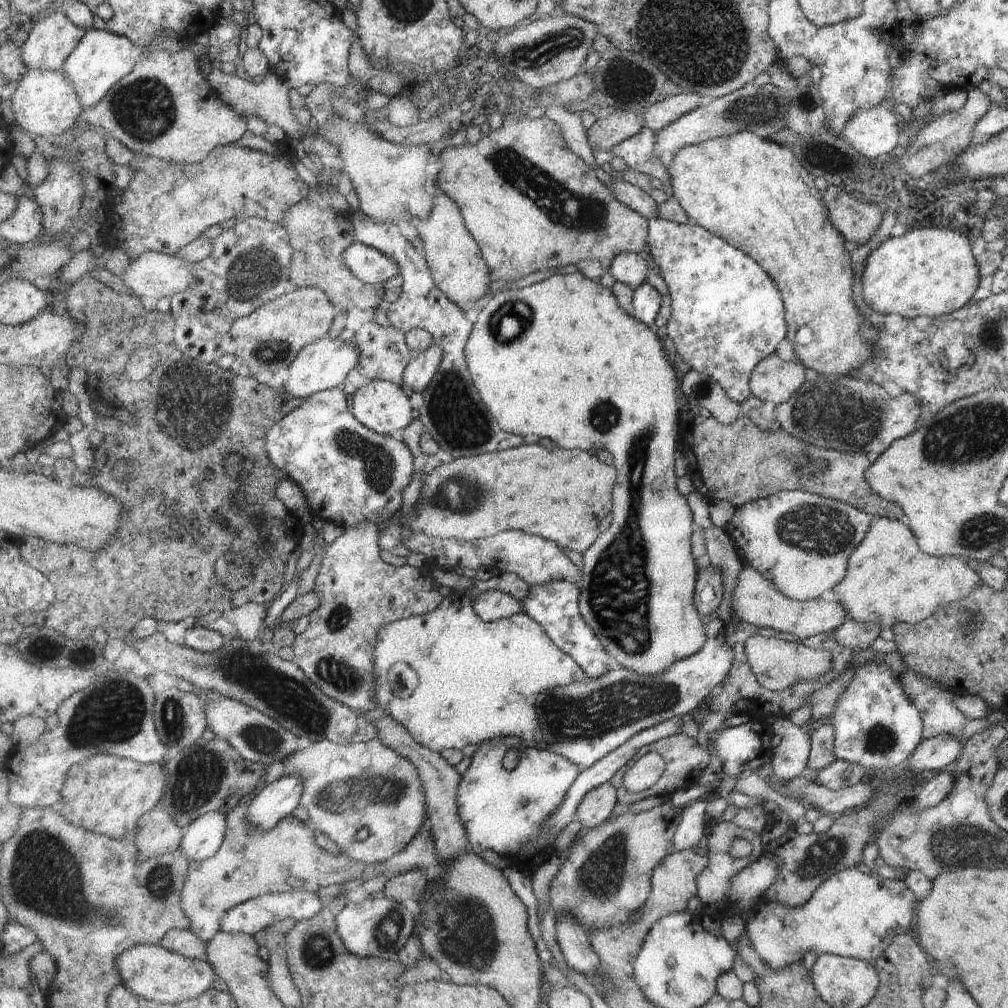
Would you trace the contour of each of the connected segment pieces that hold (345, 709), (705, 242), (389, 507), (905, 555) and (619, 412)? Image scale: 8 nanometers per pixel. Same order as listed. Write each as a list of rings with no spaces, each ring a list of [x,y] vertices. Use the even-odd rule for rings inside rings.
[[[130,632],[124,641],[138,651],[153,671],[164,671],[184,678],[202,694],[223,693],[244,702],[274,718],[276,722],[281,722],[282,726],[292,730],[300,738],[308,738],[313,743],[324,739],[341,745],[367,743],[378,739],[380,734],[375,722],[371,723],[363,714],[357,714],[350,706],[326,694],[300,665],[268,652],[267,645],[262,644],[261,640],[250,642],[244,638],[233,639],[216,652],[200,652],[175,644],[163,632],[146,639],[134,637]]]
[[[664,217],[652,218],[649,222],[650,252],[670,285],[673,310],[665,333],[675,343],[678,361],[688,369],[714,378],[730,400],[741,404],[752,394],[750,381],[754,367],[767,356],[776,354],[787,335],[778,288],[749,255],[698,223],[679,224]]]
[[[344,387],[322,391],[314,396],[304,399],[298,408],[287,414],[276,426],[273,426],[269,430],[266,440],[270,458],[273,458],[273,461],[278,468],[285,470],[290,479],[296,480],[296,482],[302,486],[315,518],[325,522],[331,521],[334,524],[341,525],[345,529],[360,526],[361,524],[364,524],[364,522],[374,522],[374,524],[381,527],[384,523],[390,521],[402,509],[404,504],[404,490],[408,488],[408,485],[414,480],[414,476],[416,476],[417,469],[416,466],[414,466],[415,456],[412,448],[404,441],[396,440],[390,435],[380,434],[378,431],[367,427],[365,423],[353,413],[352,408],[350,406],[348,407],[348,394],[344,392]]]
[[[871,516],[866,538],[848,558],[846,576],[832,590],[838,595],[836,602],[844,608],[846,618],[860,624],[877,624],[881,629],[893,627],[897,622],[916,624],[939,607],[966,598],[966,594],[983,583],[960,557],[926,554],[918,546],[910,527],[902,522],[905,520],[894,522],[886,517]]]
[[[578,271],[571,275],[568,274],[556,274],[551,276],[549,279],[545,281],[540,281],[539,283],[535,283],[528,287],[516,289],[513,286],[505,288],[501,293],[498,293],[495,297],[492,298],[490,303],[480,312],[479,319],[475,323],[475,327],[472,333],[472,336],[469,340],[468,348],[466,348],[466,356],[469,359],[470,370],[473,372],[474,382],[477,383],[478,390],[482,392],[482,398],[486,400],[486,403],[489,404],[490,410],[492,410],[498,418],[498,422],[502,422],[502,428],[506,430],[506,432],[512,432],[512,434],[522,434],[522,436],[540,436],[540,438],[552,438],[554,442],[558,442],[562,448],[568,448],[568,450],[574,450],[574,448],[582,448],[582,450],[592,450],[594,446],[598,448],[598,446],[606,446],[608,450],[613,454],[615,457],[615,464],[618,467],[618,478],[620,479],[617,482],[617,488],[614,489],[614,502],[616,502],[613,512],[613,523],[611,524],[612,528],[608,530],[608,534],[606,532],[601,534],[601,537],[598,539],[598,542],[586,552],[584,555],[584,563],[582,564],[583,572],[585,575],[583,576],[583,582],[581,587],[581,611],[582,614],[585,615],[586,620],[590,623],[590,626],[594,628],[594,630],[598,630],[598,638],[602,638],[602,642],[606,642],[606,648],[608,648],[609,652],[614,654],[614,661],[616,665],[619,667],[626,667],[638,674],[643,674],[646,676],[652,675],[659,675],[659,674],[666,674],[666,670],[670,670],[676,662],[680,662],[692,656],[692,654],[696,654],[700,652],[705,646],[705,642],[708,640],[706,638],[706,632],[704,632],[704,626],[702,626],[702,622],[700,622],[700,618],[698,618],[698,612],[696,612],[696,607],[694,606],[694,600],[692,600],[692,594],[694,594],[694,582],[696,582],[696,570],[694,570],[694,558],[692,558],[692,550],[690,550],[690,534],[692,534],[692,510],[690,510],[690,502],[688,502],[688,497],[679,489],[679,478],[676,476],[676,458],[679,455],[678,447],[682,444],[682,436],[683,430],[682,424],[682,407],[683,402],[685,400],[684,393],[681,386],[681,379],[683,377],[682,374],[676,374],[676,370],[670,366],[670,362],[668,362],[668,356],[666,356],[667,350],[664,350],[663,342],[660,342],[660,336],[656,336],[654,332],[652,332],[652,327],[648,326],[644,322],[640,322],[640,320],[636,319],[635,316],[628,314],[622,306],[620,306],[620,302],[618,302],[618,298],[616,298],[616,294],[612,291],[611,288],[607,288],[606,286],[602,285],[598,281],[594,279],[588,278],[582,271]]]

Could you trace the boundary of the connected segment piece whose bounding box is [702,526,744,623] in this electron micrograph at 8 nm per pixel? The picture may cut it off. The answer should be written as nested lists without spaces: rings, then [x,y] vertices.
[[[710,526],[708,530],[703,530],[703,535],[706,543],[706,551],[711,564],[714,564],[724,580],[724,600],[720,604],[720,619],[724,623],[730,622],[734,617],[734,612],[730,608],[730,596],[734,592],[736,586],[736,578],[740,576],[743,561],[738,554],[737,546],[734,546],[732,538],[728,536],[725,529],[718,526]]]

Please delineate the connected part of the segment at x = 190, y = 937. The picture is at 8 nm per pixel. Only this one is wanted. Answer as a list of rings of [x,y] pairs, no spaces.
[[[193,929],[171,930],[170,934],[161,941],[161,945],[194,960],[209,960],[206,943]]]

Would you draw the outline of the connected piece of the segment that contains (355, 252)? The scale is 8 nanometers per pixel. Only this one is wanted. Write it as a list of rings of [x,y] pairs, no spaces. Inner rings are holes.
[[[357,240],[345,254],[346,264],[358,278],[370,284],[385,284],[402,275],[402,266],[378,248]]]

